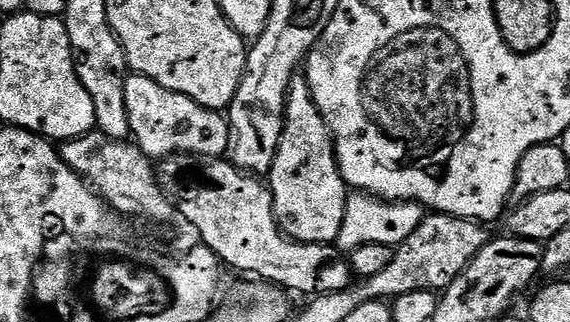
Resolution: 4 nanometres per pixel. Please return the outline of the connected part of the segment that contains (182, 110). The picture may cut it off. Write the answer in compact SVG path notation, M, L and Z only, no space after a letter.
M130 73L125 80L127 120L132 141L151 160L168 158L170 154L191 154L203 158L219 158L229 152L229 119L220 110L208 110L179 92L171 92L155 80Z

